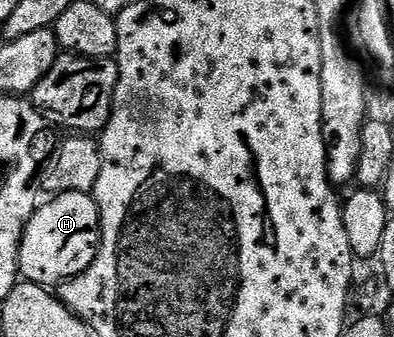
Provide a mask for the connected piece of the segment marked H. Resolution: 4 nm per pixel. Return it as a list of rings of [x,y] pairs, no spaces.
[[[78,190],[57,193],[46,204],[41,203],[27,223],[19,246],[20,276],[31,284],[47,288],[55,287],[65,280],[79,276],[91,266],[100,248],[100,211],[91,195]]]

